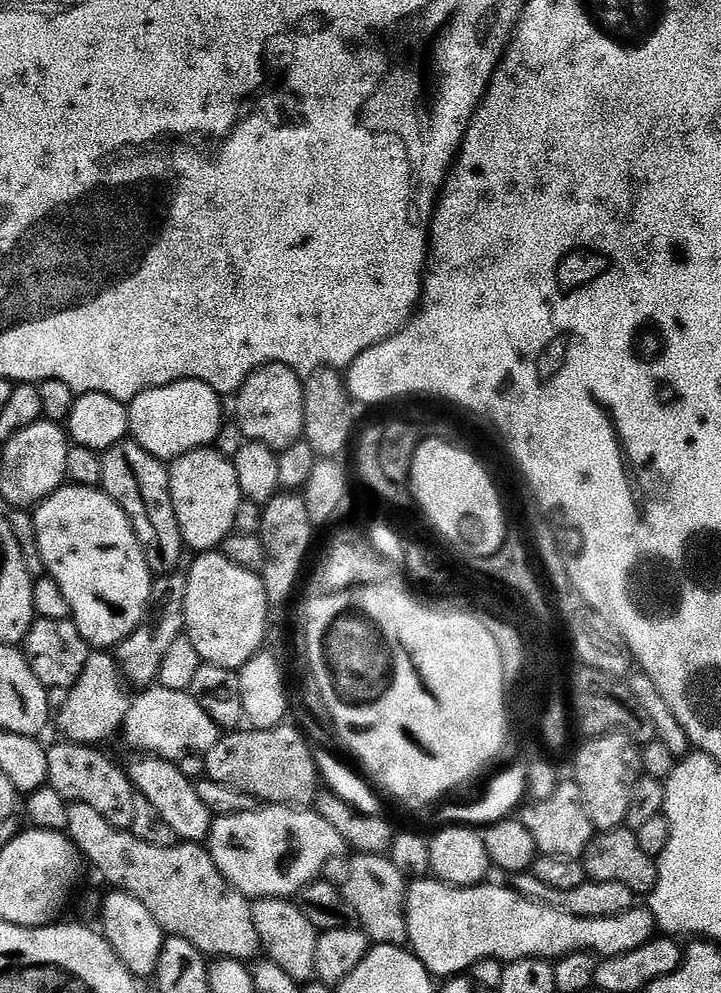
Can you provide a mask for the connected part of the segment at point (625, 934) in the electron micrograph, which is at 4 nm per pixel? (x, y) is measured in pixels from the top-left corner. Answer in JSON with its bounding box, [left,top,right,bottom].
[407,878,658,977]

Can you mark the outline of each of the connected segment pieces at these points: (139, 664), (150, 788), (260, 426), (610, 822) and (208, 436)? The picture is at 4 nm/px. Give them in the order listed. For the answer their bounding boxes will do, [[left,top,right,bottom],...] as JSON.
[[114,574,187,690],[130,758,213,844],[235,364,304,450],[574,732,641,833],[127,380,226,462]]

